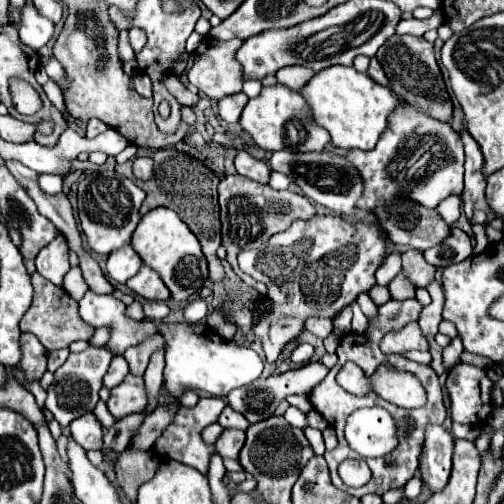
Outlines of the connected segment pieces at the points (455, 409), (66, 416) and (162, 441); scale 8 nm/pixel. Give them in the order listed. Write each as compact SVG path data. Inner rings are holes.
M457 363L449 371L445 385L451 399L453 421L477 427L483 427L489 421L493 411L493 383L485 369L469 363Z
M87 347L81 353L71 353L69 359L55 371L55 381L47 389L45 409L53 413L53 417L59 421L59 425L65 429L73 419L93 411L95 403L99 401L99 389L103 387L101 379L107 373L107 367L113 359L113 353L109 353L103 347Z
M201 397L197 401L195 407L183 407L183 405L177 405L175 413L173 413L173 421L169 423L169 427L165 427L165 431L161 433L159 441L153 445L153 453L157 457L167 457L167 459L175 459L179 463L185 463L189 467L195 467L199 473L207 473L209 469L209 461L211 461L211 455L215 453L215 449L211 445L205 445L203 437L201 437L201 431L215 423L219 413L223 411L227 403L219 397Z

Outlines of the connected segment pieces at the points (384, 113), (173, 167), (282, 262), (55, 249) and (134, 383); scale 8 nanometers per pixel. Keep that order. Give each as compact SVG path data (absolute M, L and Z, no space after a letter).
M329 67L319 71L303 89L301 95L313 109L315 121L325 127L331 135L331 143L339 149L373 149L389 125L389 113L399 105L397 95L379 83L375 83L367 73L353 67Z
M159 149L159 151L151 151L151 157L155 159L155 177L151 181L139 181L133 177L131 173L131 159L123 165L117 165L115 171L131 181L135 181L145 193L145 201L141 205L141 215L145 215L147 211L155 209L155 207L169 207L179 215L185 215L185 223L189 225L189 229L197 235L203 253L207 257L209 263L209 277L211 281L221 281L223 279L223 265L219 261L219 257L215 255L215 251L221 245L221 221L219 221L219 203L217 203L217 185L221 181L221 177L217 173L213 173L205 163L201 163L195 157L189 157L177 149Z
M315 215L309 221L295 221L287 231L273 235L263 247L253 251L239 253L241 271L249 273L253 279L259 279L267 285L267 299L273 303L273 311L263 315L251 327L253 337L261 343L265 357L269 363L275 363L287 343L297 339L305 331L305 321L309 317L325 317L335 319L335 315L351 305L359 293L369 291L375 285L375 271L383 263L385 241L377 227L367 223L349 223L343 217L323 217Z
M59 235L47 247L43 247L35 259L35 265L47 281L63 287L63 277L69 271L69 247L65 237Z
M129 373L125 381L121 381L117 387L111 389L107 407L115 419L123 419L131 413L147 411L147 403L149 403L149 397L147 397L143 377Z

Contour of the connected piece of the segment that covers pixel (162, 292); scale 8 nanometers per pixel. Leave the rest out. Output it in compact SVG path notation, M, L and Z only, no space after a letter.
M143 265L139 269L137 275L133 275L129 281L127 281L127 287L137 293L139 297L143 299L149 299L149 301L165 301L171 297L169 289L165 287L165 283L161 281L161 277L149 269L147 265Z

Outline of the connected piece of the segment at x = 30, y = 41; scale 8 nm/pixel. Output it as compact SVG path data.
M27 3L21 9L21 17L19 17L19 37L23 45L39 51L53 37L53 21L41 17L37 9L31 3Z

